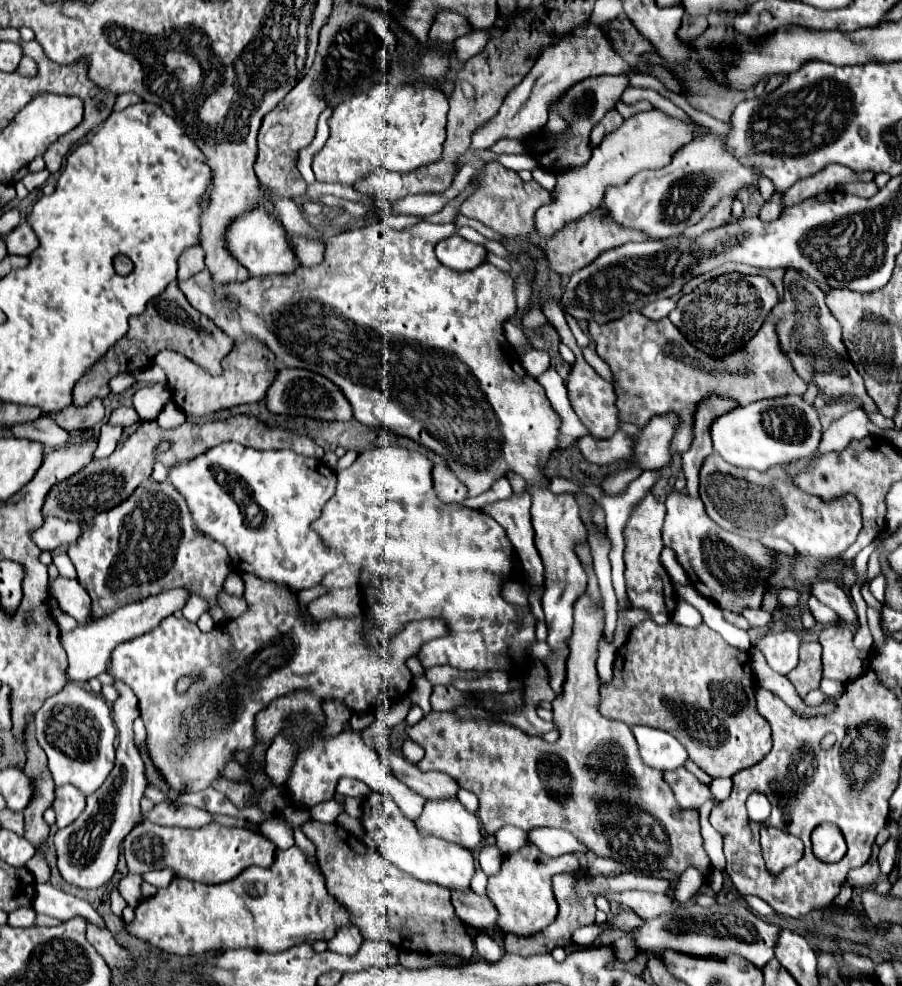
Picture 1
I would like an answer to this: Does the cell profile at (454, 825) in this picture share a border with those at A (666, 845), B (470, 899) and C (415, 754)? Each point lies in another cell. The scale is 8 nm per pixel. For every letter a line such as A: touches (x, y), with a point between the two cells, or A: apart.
A: touches (480, 823)
B: apart
C: apart

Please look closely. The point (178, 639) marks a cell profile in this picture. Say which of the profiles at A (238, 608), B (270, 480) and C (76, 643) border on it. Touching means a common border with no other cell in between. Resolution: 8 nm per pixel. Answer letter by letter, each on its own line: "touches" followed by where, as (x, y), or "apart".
A: touches (244, 613)
B: touches (270, 581)
C: touches (135, 637)

